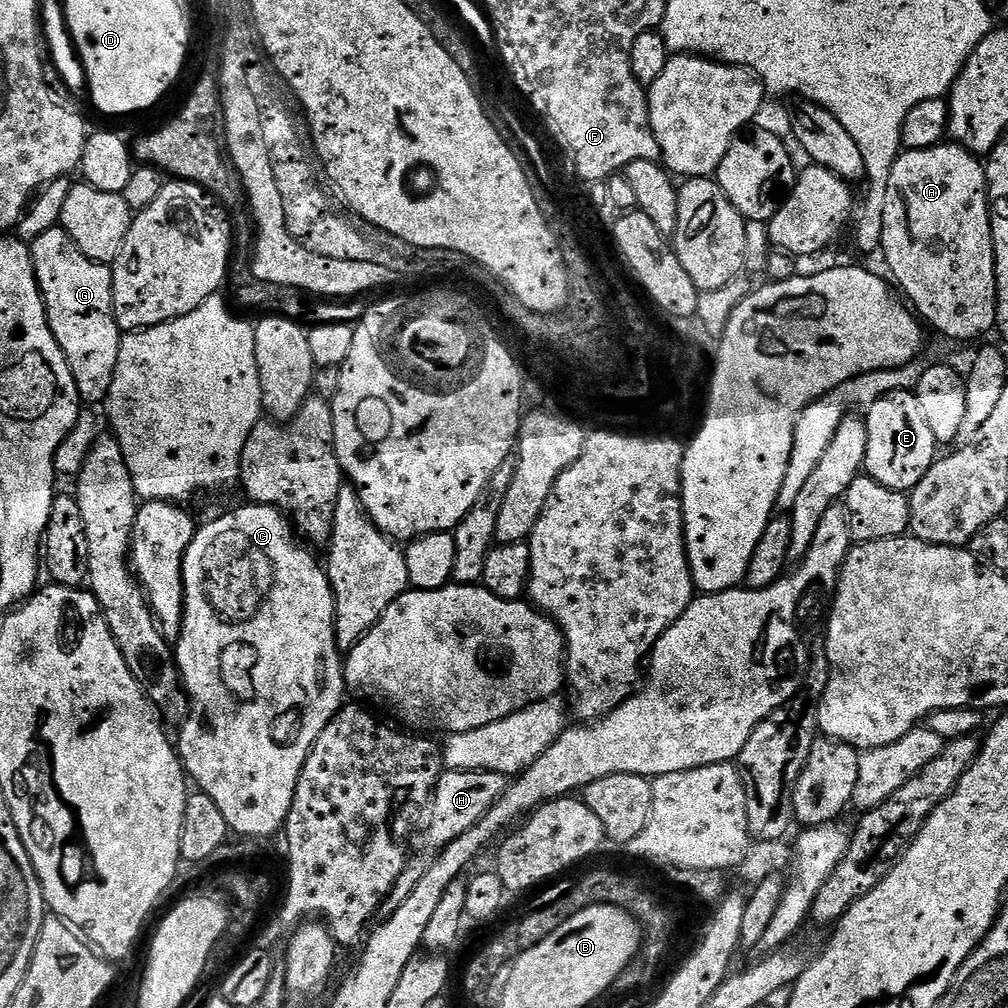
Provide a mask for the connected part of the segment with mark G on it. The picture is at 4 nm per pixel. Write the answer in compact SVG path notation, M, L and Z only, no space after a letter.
M59 226L46 230L46 234L31 241L30 247L36 281L48 312L48 325L64 351L80 399L88 406L103 405L118 366L122 335L114 318L111 267L86 258L74 246L74 238Z

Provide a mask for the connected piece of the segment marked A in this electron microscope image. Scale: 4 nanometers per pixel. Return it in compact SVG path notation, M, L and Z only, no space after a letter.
M945 142L930 150L901 151L900 157L892 167L890 182L886 186L886 206L880 221L882 230L878 244L879 247L884 247L884 260L888 263L889 270L892 271L891 279L894 284L894 279L896 279L895 287L903 293L907 303L914 309L915 315L929 329L931 329L930 327L937 328L942 335L949 336L952 340L976 340L979 336L984 336L988 331L996 328L996 255L992 241L992 210L988 191L988 174L981 157L977 156L975 152L968 152L955 142Z

